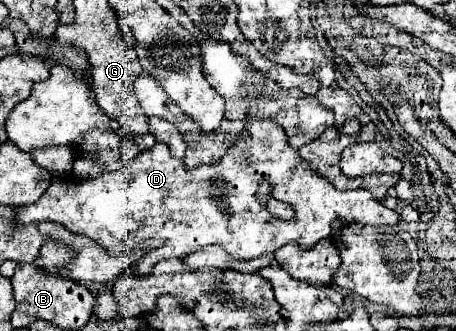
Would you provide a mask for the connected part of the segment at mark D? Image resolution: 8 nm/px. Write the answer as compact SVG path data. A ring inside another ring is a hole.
M253 120L243 124L243 132L237 136L235 144L215 162L215 164L201 164L195 168L187 168L183 160L171 156L167 144L157 142L153 148L141 152L135 160L125 164L117 172L107 172L97 178L89 178L83 182L53 182L47 192L29 206L17 208L17 222L31 224L31 222L59 222L75 234L87 234L95 242L107 248L109 254L119 256L131 252L143 240L153 238L159 240L161 246L157 250L147 252L137 262L137 272L147 274L155 262L163 258L185 258L187 254L201 250L211 244L219 244L231 254L235 260L251 260L261 254L273 254L277 248L289 242L297 242L299 248L307 250L313 248L319 240L331 236L345 224L359 222L359 224L399 224L397 212L383 206L377 198L373 198L367 190L357 188L349 192L337 190L327 178L317 176L319 172L311 170L311 166L299 156L297 148L291 148L283 128L273 120ZM261 182L271 186L271 198L289 204L295 214L291 220L277 220L267 210L265 202L255 198L257 188Z

